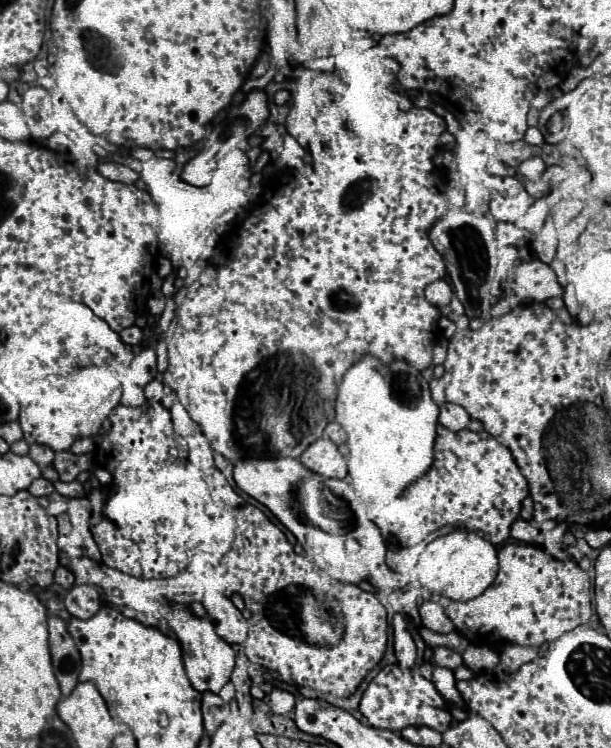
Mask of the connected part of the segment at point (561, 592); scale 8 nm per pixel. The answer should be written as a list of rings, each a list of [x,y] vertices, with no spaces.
[[[506,544],[500,548],[498,560],[500,570],[496,582],[478,598],[468,602],[440,598],[444,614],[454,622],[460,634],[474,632],[488,636],[496,632],[496,638],[504,642],[540,648],[544,642],[552,642],[590,620],[590,580],[576,562],[568,568],[564,562],[546,554],[542,546],[532,544]]]

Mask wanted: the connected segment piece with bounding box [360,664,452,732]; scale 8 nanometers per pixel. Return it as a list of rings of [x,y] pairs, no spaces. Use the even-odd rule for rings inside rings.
[[[388,664],[384,666],[378,676],[370,682],[370,686],[366,688],[362,700],[360,700],[360,712],[362,716],[368,720],[370,726],[374,728],[384,728],[384,730],[402,730],[406,726],[428,726],[436,732],[446,732],[452,718],[446,710],[440,708],[432,708],[422,704],[418,698],[412,698],[408,694],[408,690],[402,686],[402,670],[398,668],[398,664]]]

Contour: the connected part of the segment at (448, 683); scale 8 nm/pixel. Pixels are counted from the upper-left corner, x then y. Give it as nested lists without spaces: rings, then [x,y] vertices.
[[[436,666],[434,668],[434,674],[432,674],[432,684],[434,688],[440,692],[440,696],[450,704],[450,706],[458,706],[458,708],[466,708],[466,702],[462,700],[462,694],[458,692],[456,688],[456,678],[454,678],[454,672],[448,670],[448,668],[440,668]]]

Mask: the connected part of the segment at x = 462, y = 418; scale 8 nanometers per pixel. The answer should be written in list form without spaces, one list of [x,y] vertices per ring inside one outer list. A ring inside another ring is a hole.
[[[442,404],[440,406],[440,418],[438,418],[440,426],[444,426],[452,432],[460,432],[466,428],[468,420],[470,420],[468,412],[462,406],[458,406],[458,404]]]

